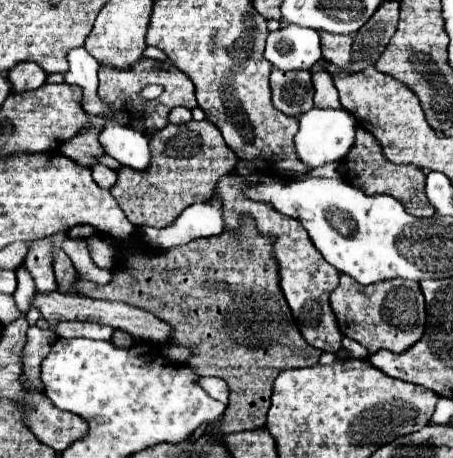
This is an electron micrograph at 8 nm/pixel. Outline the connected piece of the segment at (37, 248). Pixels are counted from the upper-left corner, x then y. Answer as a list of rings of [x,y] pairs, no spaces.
[[[36,240],[30,246],[30,252],[24,260],[24,266],[30,270],[34,282],[36,282],[36,290],[38,294],[44,292],[54,292],[56,290],[56,282],[54,282],[54,272],[50,268],[50,242],[44,240]]]

